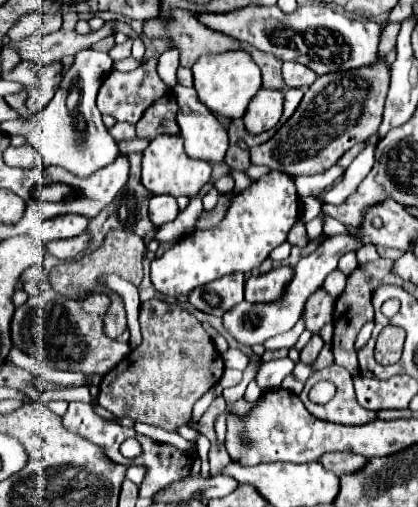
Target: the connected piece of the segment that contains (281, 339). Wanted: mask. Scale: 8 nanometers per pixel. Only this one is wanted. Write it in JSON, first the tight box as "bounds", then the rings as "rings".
{"bounds":[263,313,305,350],"rings":[[[303,313],[296,325],[288,332],[279,334],[265,341],[263,344],[266,349],[277,350],[280,348],[290,348],[297,342],[301,333],[305,330]]]}

